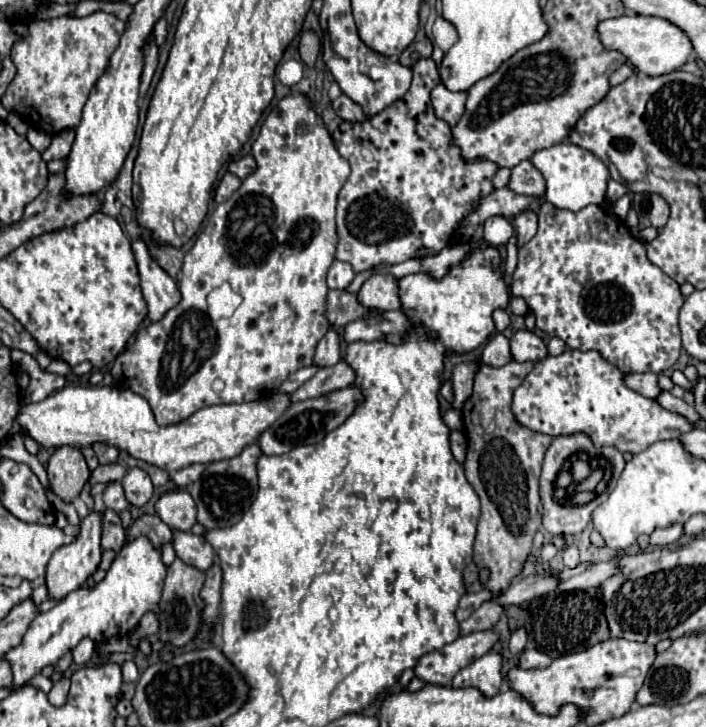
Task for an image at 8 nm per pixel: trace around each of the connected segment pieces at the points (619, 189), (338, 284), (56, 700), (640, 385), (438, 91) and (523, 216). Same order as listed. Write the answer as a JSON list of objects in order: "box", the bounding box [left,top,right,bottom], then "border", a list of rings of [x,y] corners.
[{"box":[606,179,628,201],"border":[[[614,179],[608,181],[608,191],[606,191],[608,201],[616,201],[618,197],[622,197],[622,195],[626,195],[626,193],[628,193],[628,187],[626,187],[626,185],[622,185],[622,183],[614,181]]]},{"box":[328,261,354,289],"border":[[[334,261],[330,265],[330,269],[328,269],[328,287],[330,289],[346,289],[352,279],[354,279],[354,271],[352,271],[352,267],[348,267],[348,263]]]},{"box":[48,677,70,707],"border":[[[62,677],[60,681],[54,683],[52,691],[48,693],[48,701],[54,705],[54,707],[62,707],[68,699],[68,691],[70,691],[70,679],[68,677]]]},{"box":[626,373,662,399],"border":[[[640,373],[640,375],[626,375],[626,383],[628,387],[632,387],[634,391],[638,391],[640,395],[648,397],[648,399],[658,399],[658,395],[662,393],[662,389],[658,387],[658,375],[656,373]]]},{"box":[432,83,466,125],"border":[[[442,83],[432,89],[432,105],[434,113],[438,119],[446,121],[448,125],[456,125],[460,115],[464,113],[464,103],[466,103],[466,93],[454,93],[448,91]]]},{"box":[514,211,538,247],"border":[[[522,211],[516,219],[514,219],[514,231],[518,235],[518,247],[522,247],[528,239],[532,239],[532,235],[536,235],[536,227],[538,227],[538,217],[534,211]]]}]

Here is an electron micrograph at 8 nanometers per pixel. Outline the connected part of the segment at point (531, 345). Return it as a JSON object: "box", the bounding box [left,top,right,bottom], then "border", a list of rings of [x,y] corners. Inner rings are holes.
{"box":[510,331,548,361],"border":[[[518,331],[512,335],[510,339],[510,353],[514,361],[540,361],[548,355],[546,351],[546,341],[540,339],[538,335],[530,333],[530,331]]]}

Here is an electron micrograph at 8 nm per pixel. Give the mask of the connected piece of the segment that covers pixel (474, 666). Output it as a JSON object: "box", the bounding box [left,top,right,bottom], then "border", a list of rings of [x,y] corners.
{"box":[452,651,502,697],"border":[[[494,651],[482,655],[452,679],[454,689],[476,687],[484,697],[494,697],[502,689],[502,657]]]}

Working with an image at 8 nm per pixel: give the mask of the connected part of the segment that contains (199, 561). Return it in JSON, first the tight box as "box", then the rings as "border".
{"box":[172,531,214,571],"border":[[[174,531],[172,545],[176,551],[176,557],[184,563],[206,571],[214,563],[214,551],[204,535],[194,535],[188,531]]]}

